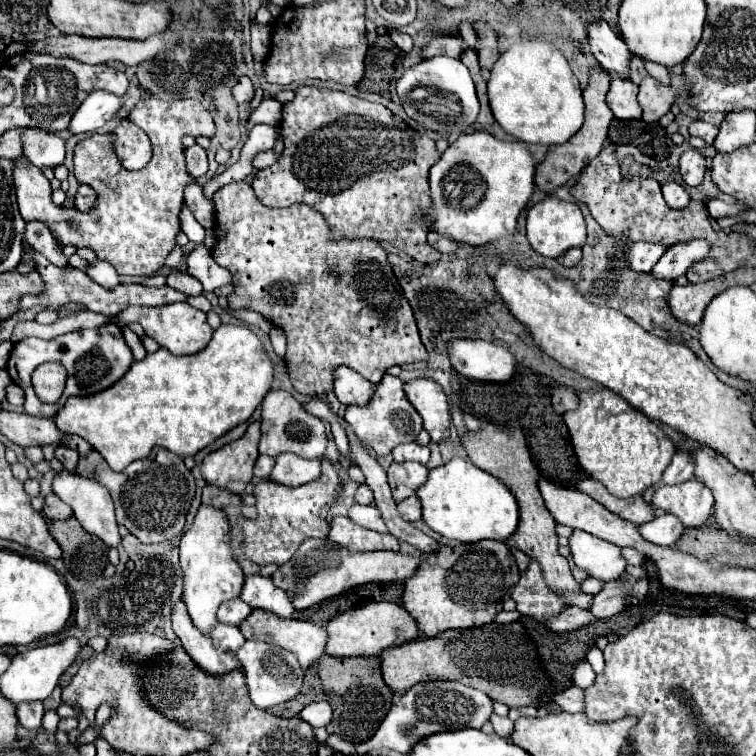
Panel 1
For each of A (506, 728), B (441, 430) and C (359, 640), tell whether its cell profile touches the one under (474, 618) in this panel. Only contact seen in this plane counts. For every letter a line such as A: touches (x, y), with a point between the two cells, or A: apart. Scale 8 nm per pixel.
A: apart
B: apart
C: touches (413, 618)

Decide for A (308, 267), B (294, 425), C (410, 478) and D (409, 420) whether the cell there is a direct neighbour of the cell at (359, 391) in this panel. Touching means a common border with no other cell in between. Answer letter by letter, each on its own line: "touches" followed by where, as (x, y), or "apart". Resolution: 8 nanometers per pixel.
A: touches (354, 371)
B: apart
C: apart
D: touches (367, 403)

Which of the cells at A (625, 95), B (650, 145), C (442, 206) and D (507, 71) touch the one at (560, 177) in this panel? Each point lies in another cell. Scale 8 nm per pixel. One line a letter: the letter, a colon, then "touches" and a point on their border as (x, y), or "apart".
A: touches (606, 100)
B: touches (607, 130)
C: touches (534, 174)
D: touches (580, 126)

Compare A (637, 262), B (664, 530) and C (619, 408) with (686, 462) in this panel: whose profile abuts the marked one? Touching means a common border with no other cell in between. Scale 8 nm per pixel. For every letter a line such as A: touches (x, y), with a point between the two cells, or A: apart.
A: apart
B: apart
C: touches (668, 465)

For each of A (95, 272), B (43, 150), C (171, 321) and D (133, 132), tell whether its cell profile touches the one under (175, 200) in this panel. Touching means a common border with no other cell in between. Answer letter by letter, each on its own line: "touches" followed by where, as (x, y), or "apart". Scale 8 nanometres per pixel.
A: touches (111, 264)
B: touches (31, 163)
C: apart
D: touches (120, 158)

